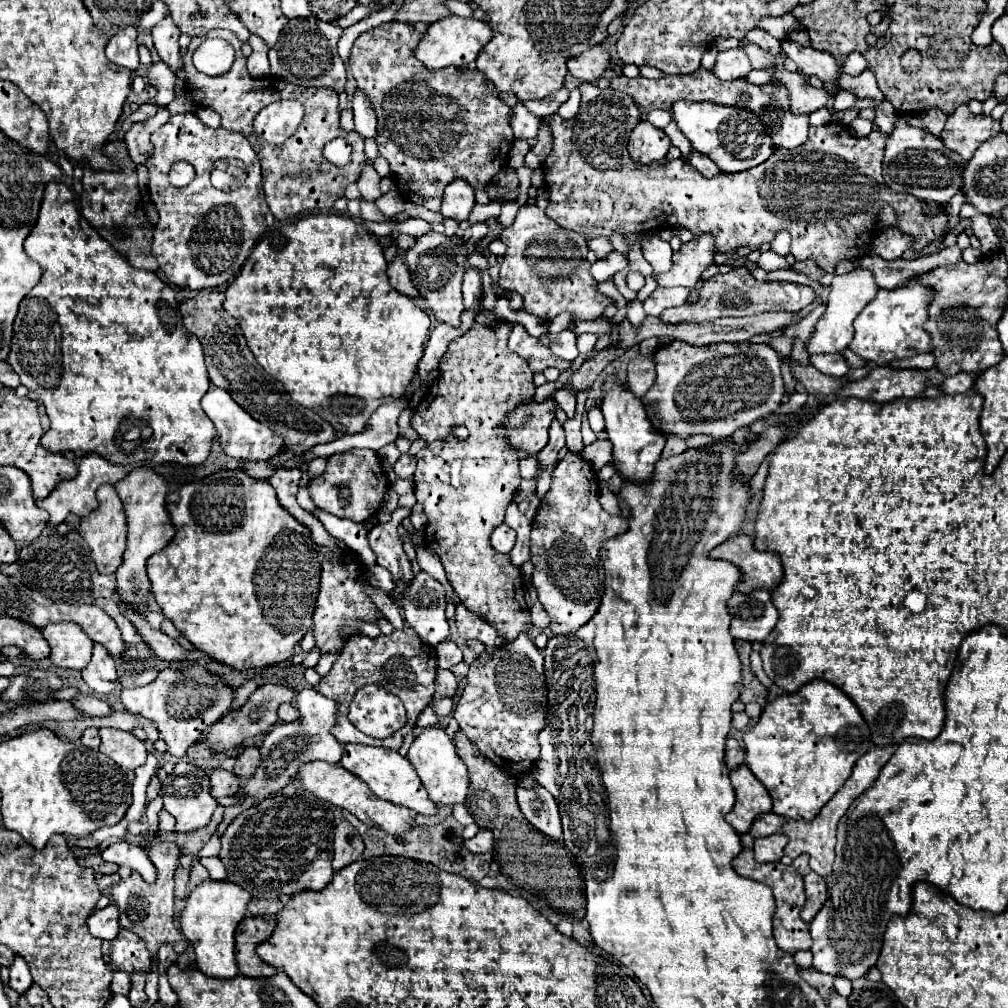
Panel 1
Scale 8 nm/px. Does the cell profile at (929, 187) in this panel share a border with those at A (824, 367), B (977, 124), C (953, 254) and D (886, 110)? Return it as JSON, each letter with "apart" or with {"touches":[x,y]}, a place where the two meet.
{"A":"apart","B":{"touches":[950,150]},"C":"apart","D":{"touches":[892,126]}}

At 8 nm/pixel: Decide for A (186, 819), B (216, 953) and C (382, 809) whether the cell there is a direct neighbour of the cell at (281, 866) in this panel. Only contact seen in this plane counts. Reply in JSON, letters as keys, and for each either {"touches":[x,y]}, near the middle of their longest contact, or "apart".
{"A":"apart","B":{"touches":[244,889]},"C":{"touches":[320,798]}}

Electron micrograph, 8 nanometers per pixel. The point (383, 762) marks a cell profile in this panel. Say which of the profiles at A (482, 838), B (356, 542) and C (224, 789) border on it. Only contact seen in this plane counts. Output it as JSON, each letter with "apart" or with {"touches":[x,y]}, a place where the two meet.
{"A":"apart","B":"apart","C":"apart"}

